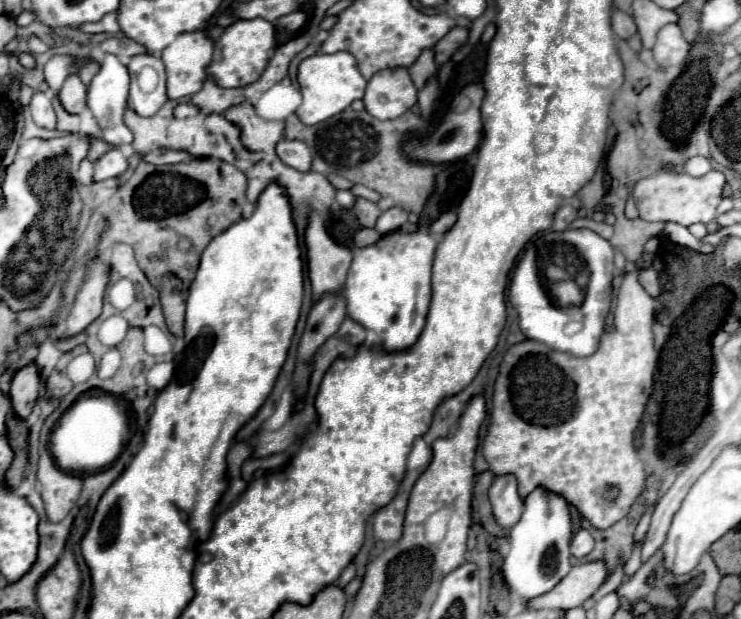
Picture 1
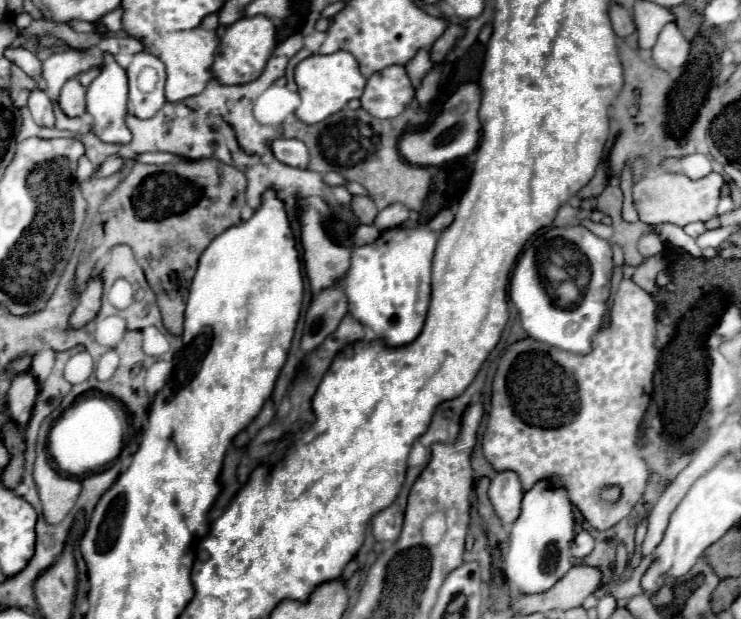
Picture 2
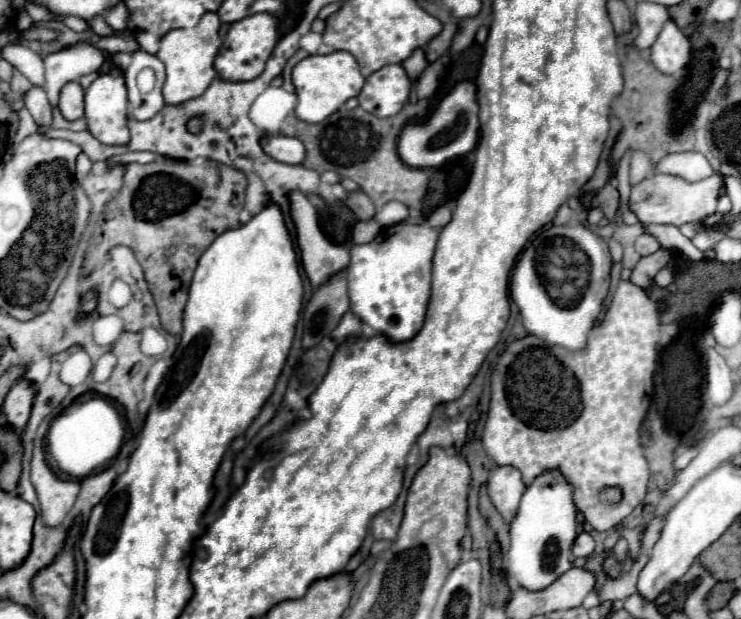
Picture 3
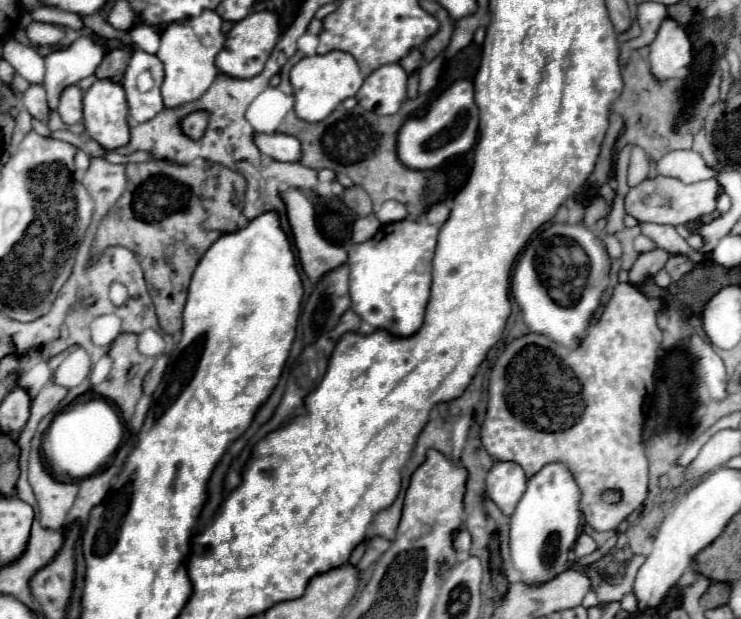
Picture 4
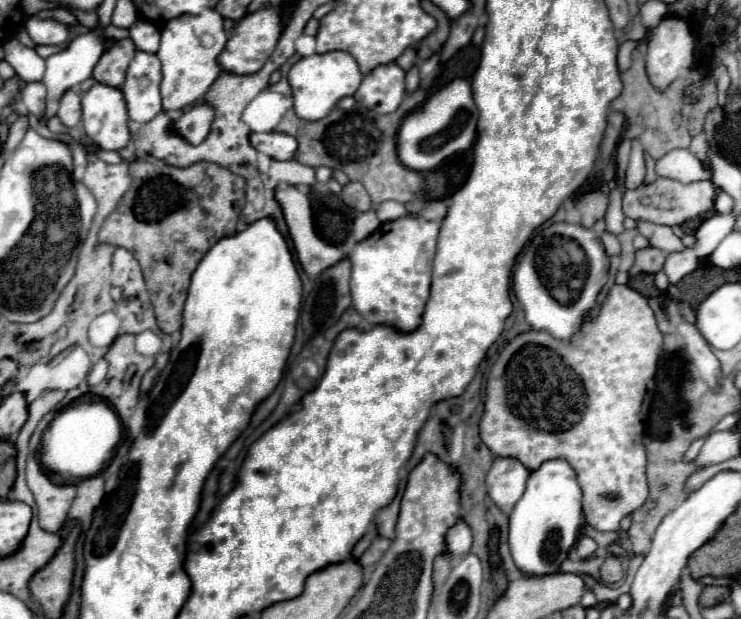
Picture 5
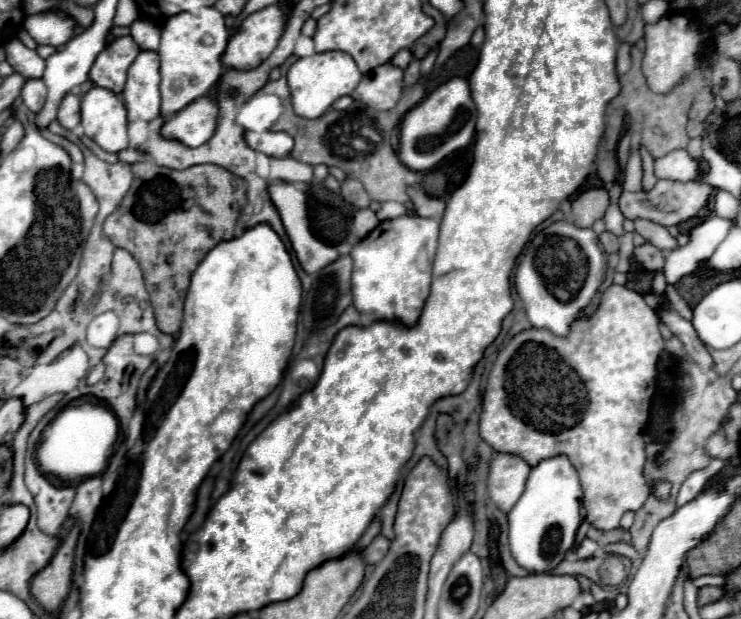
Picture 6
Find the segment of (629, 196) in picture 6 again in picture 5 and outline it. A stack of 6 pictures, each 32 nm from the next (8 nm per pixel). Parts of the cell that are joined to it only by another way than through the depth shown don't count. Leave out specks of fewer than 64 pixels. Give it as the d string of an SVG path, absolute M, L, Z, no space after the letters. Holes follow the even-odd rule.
M656 178L652 184L642 184L636 190L628 190L624 194L624 214L634 220L646 220L654 224L684 224L692 218L698 218L704 212L714 210L714 196L716 196L716 184L712 180L682 184L678 180L670 178Z

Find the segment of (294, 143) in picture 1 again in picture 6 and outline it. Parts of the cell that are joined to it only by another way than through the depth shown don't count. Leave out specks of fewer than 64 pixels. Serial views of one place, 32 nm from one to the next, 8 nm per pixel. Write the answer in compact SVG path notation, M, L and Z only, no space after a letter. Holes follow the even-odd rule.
M246 132L246 142L250 148L264 152L266 156L272 158L288 158L292 148L294 148L294 140L290 134L286 132Z

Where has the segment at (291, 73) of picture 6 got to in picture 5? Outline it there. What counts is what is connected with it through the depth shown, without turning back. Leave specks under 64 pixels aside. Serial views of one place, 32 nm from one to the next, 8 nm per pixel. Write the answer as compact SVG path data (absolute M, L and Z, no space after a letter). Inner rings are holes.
M326 52L326 54L312 54L306 58L300 58L290 74L288 82L292 86L292 96L294 96L294 112L302 120L322 120L328 116L330 110L336 108L336 104L346 98L354 96L356 88L362 82L362 74L358 70L356 60L348 52Z

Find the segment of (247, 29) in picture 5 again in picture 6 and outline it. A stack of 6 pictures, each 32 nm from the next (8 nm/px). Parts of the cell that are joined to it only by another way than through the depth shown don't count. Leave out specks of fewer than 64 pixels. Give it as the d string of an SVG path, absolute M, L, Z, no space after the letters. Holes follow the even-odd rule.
M278 2L272 6L266 6L254 14L248 14L234 36L228 40L228 46L222 56L222 64L226 68L236 68L236 70L248 70L248 68L258 68L276 48L282 32L286 26L286 4Z

